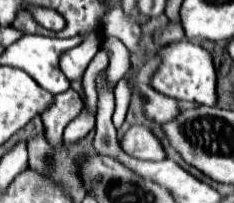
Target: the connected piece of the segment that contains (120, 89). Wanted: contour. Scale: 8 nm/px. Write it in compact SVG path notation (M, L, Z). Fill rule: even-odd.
M122 77L114 89L114 97L116 97L116 109L114 109L114 127L118 129L124 123L128 105L130 105L130 87L128 87L128 77Z

